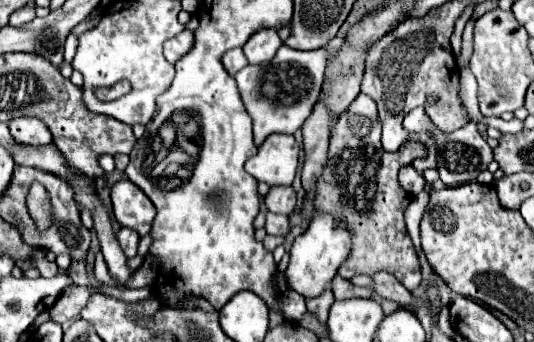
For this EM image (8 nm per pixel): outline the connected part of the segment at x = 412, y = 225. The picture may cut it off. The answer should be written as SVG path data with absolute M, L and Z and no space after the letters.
M423 190L411 199L408 208L406 208L404 213L407 232L416 251L421 249L419 225L428 201L429 195L425 190Z

